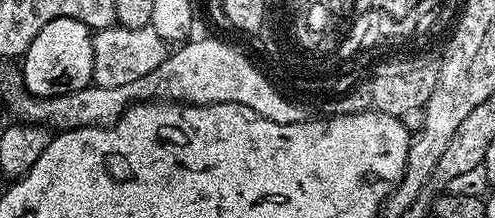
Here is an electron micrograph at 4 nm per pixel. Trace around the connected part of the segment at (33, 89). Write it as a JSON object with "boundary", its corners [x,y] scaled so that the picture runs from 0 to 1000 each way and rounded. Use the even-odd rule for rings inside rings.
{"boundary":[[[109,83],[109,101],[93,101],[44,261],[44,344],[57,422],[65,440],[123,440],[180,399],[186,385],[188,161],[188,133],[149,83]]]}

